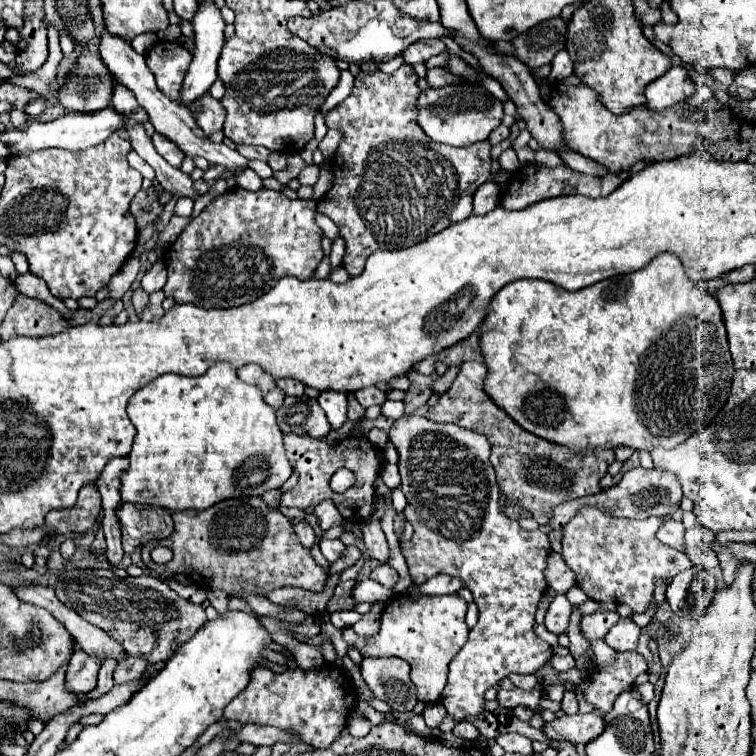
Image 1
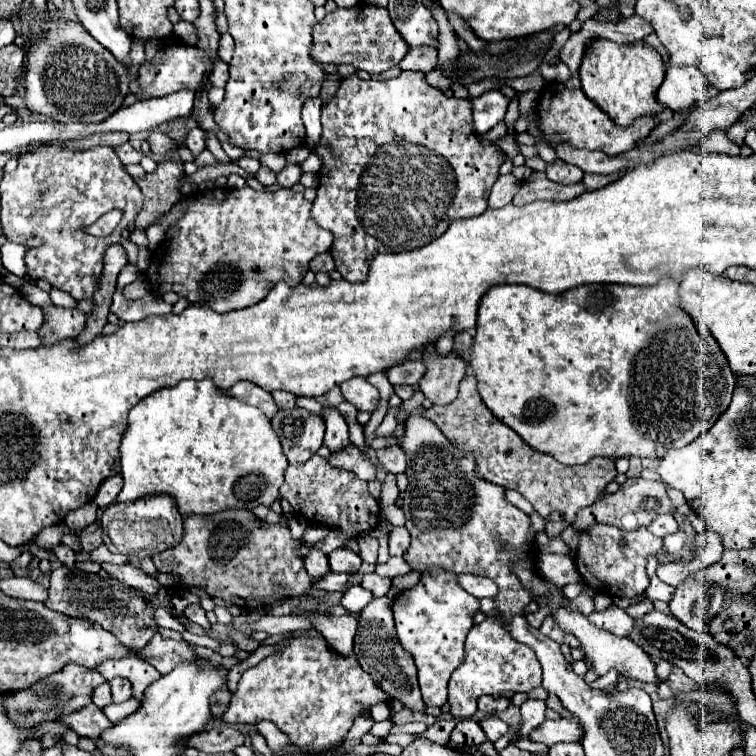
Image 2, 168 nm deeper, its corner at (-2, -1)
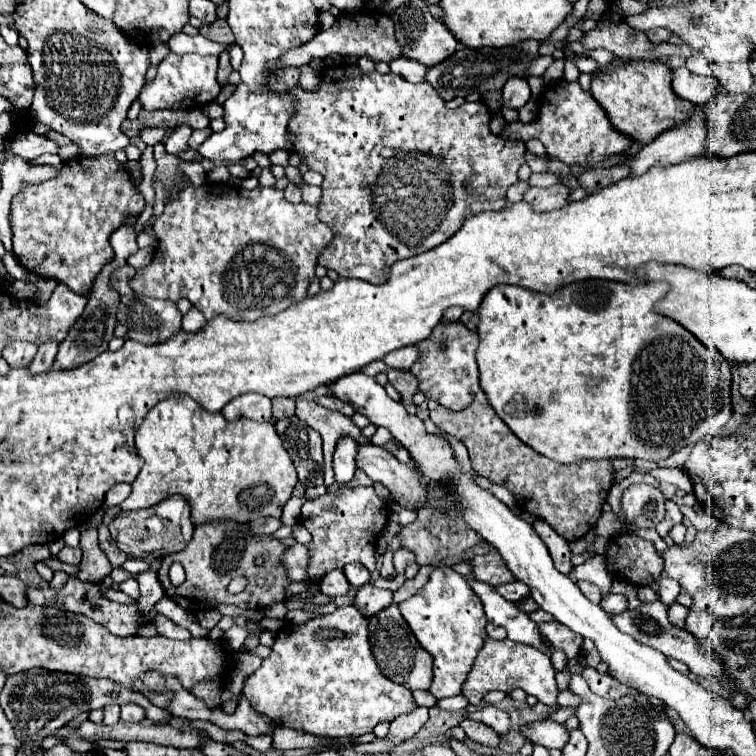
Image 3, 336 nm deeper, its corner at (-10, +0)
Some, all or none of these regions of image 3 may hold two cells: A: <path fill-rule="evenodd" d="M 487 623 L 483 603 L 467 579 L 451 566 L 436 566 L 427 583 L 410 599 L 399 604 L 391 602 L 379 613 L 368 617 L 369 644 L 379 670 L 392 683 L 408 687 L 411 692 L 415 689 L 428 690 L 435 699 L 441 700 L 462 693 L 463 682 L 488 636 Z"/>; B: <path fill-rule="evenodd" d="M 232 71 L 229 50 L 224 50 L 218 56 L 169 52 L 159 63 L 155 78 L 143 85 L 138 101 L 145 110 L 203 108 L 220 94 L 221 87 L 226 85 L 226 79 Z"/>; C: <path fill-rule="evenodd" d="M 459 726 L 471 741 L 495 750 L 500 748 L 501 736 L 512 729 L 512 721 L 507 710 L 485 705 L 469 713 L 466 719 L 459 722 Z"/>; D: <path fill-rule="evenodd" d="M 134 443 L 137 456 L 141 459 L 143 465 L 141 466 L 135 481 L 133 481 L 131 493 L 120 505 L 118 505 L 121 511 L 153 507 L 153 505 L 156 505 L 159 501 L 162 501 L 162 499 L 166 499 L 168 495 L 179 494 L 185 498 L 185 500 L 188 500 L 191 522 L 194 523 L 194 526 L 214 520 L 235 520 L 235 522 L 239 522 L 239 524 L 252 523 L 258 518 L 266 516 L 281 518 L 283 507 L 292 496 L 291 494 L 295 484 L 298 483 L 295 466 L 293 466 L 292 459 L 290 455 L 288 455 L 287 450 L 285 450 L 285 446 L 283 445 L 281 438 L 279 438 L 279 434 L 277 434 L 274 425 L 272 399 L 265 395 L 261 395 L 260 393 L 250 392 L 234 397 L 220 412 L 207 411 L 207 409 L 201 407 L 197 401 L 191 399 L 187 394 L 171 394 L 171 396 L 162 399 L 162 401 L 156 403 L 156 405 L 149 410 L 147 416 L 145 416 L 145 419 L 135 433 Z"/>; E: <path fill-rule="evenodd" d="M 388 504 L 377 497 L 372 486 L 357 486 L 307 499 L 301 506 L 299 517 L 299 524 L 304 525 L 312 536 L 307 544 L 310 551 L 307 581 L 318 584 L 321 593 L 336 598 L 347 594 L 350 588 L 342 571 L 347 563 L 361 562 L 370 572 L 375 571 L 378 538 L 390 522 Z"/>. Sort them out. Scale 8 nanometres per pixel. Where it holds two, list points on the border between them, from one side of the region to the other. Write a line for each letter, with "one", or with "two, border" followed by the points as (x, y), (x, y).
A: two, border (398, 604), (400, 614), (416, 641), (432, 659), (432, 678), (428, 689)
B: two, border (218, 56), (217, 79), (221, 86)
C: two, border (467, 717), (487, 724), (500, 736)
D: two, border (219, 412), (229, 420), (238, 417), (250, 417), (255, 420), (273, 422)
E: two, border (341, 569), (338, 567), (332, 568), (318, 581), (318, 584)

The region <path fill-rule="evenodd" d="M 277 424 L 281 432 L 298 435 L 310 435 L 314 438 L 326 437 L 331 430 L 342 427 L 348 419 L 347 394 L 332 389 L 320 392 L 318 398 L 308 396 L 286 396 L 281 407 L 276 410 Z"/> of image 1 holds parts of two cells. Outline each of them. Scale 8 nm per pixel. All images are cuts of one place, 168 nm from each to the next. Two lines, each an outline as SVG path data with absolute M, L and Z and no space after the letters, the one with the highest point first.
M332 389L320 392L317 398L322 411L325 412L332 430L342 427L343 422L348 419L347 394Z
M286 396L276 414L277 424L284 434L294 433L321 438L326 437L332 430L317 398Z

